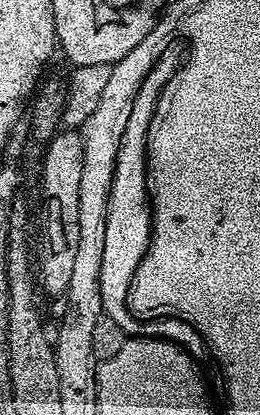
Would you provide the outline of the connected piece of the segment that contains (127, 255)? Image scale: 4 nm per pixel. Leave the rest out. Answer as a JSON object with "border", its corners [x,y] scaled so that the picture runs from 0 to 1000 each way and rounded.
{"border":[[[677,92],[646,104],[612,145],[542,200],[531,229],[515,239],[515,255],[500,263],[500,280],[485,292],[485,308],[469,320],[458,359],[446,366],[438,431],[427,434],[427,460],[415,472],[415,525],[408,528],[400,602],[392,605],[392,643],[385,646],[388,730],[408,761],[438,769],[438,778],[454,778],[454,788],[469,788],[481,805],[519,807],[538,817],[673,822],[681,831],[719,843],[796,896],[804,889],[823,904],[858,904],[862,870],[846,870],[846,851],[831,851],[831,843],[812,843],[796,831],[765,827],[758,817],[765,786],[754,783],[754,773],[723,773],[723,764],[688,764],[677,754],[546,759],[515,740],[508,716],[508,694],[519,689],[523,665],[538,658],[538,639],[554,639],[554,619],[569,619],[569,598],[508,600],[504,586],[492,583],[492,523],[562,528],[581,520],[565,458],[573,301],[585,294],[588,267],[600,265],[604,239],[692,159],[692,149],[719,135],[727,113],[723,99],[708,92]]]}

